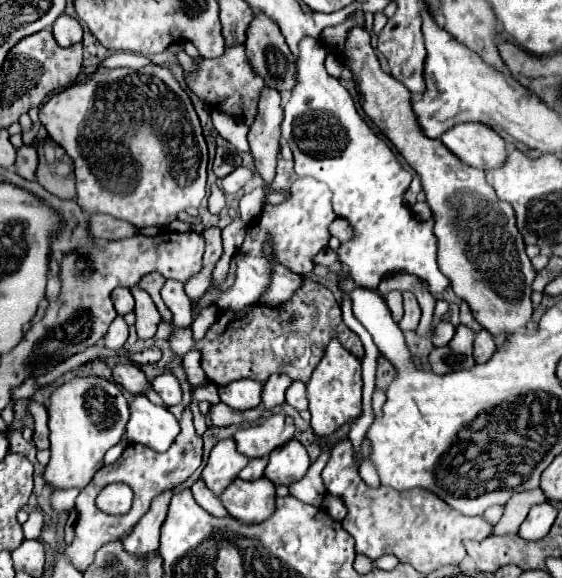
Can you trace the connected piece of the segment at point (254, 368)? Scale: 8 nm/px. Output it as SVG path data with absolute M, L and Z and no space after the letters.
M302 278L300 288L292 298L280 306L252 304L242 310L222 310L220 318L208 328L206 336L196 342L190 328L174 328L170 336L170 348L176 356L184 356L192 348L200 350L200 366L208 380L226 386L240 378L252 378L266 382L276 372L286 372L292 380L308 382L320 358L324 356L330 338L338 338L346 350L362 358L364 348L360 338L342 322L342 312L332 292L322 284Z

